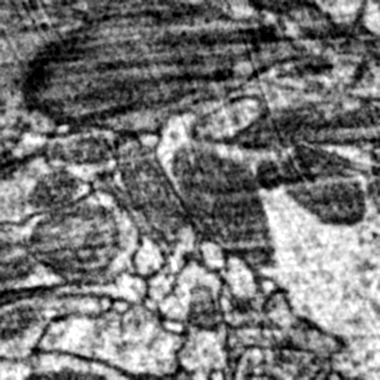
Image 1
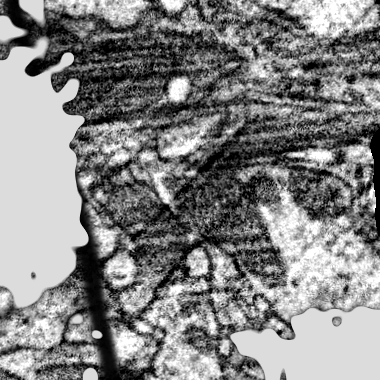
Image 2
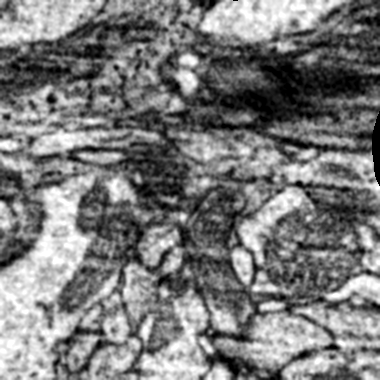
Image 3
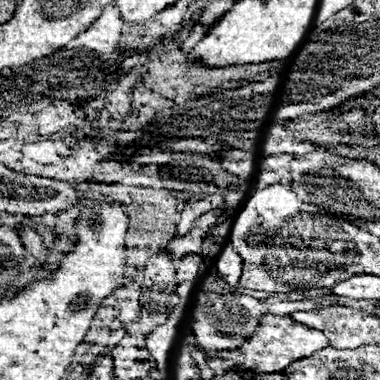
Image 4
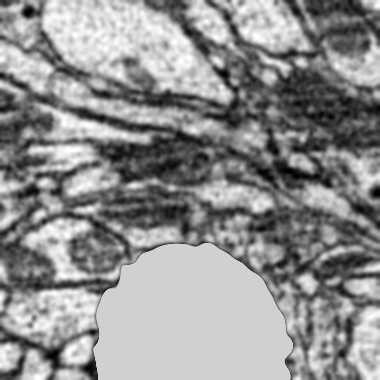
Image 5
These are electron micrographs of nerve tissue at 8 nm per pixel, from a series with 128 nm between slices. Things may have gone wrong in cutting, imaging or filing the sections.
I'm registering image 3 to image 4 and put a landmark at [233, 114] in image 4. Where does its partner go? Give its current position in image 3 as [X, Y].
[215, 109]

